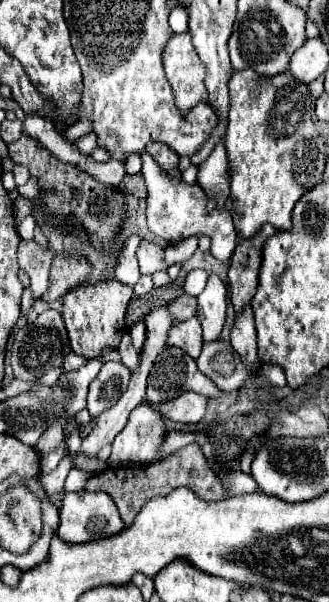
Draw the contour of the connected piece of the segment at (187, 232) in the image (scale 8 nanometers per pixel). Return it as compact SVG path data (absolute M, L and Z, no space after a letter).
M142 153L142 163L144 163L142 175L148 185L146 213L148 213L150 231L154 235L166 239L168 243L176 243L176 241L180 241L184 237L192 237L192 235L208 235L212 239L210 253L218 261L228 261L232 257L232 251L234 251L236 239L238 239L230 211L228 209L214 209L214 213L206 215L204 213L206 211L206 195L198 183L188 185L184 181L168 177L148 153Z

